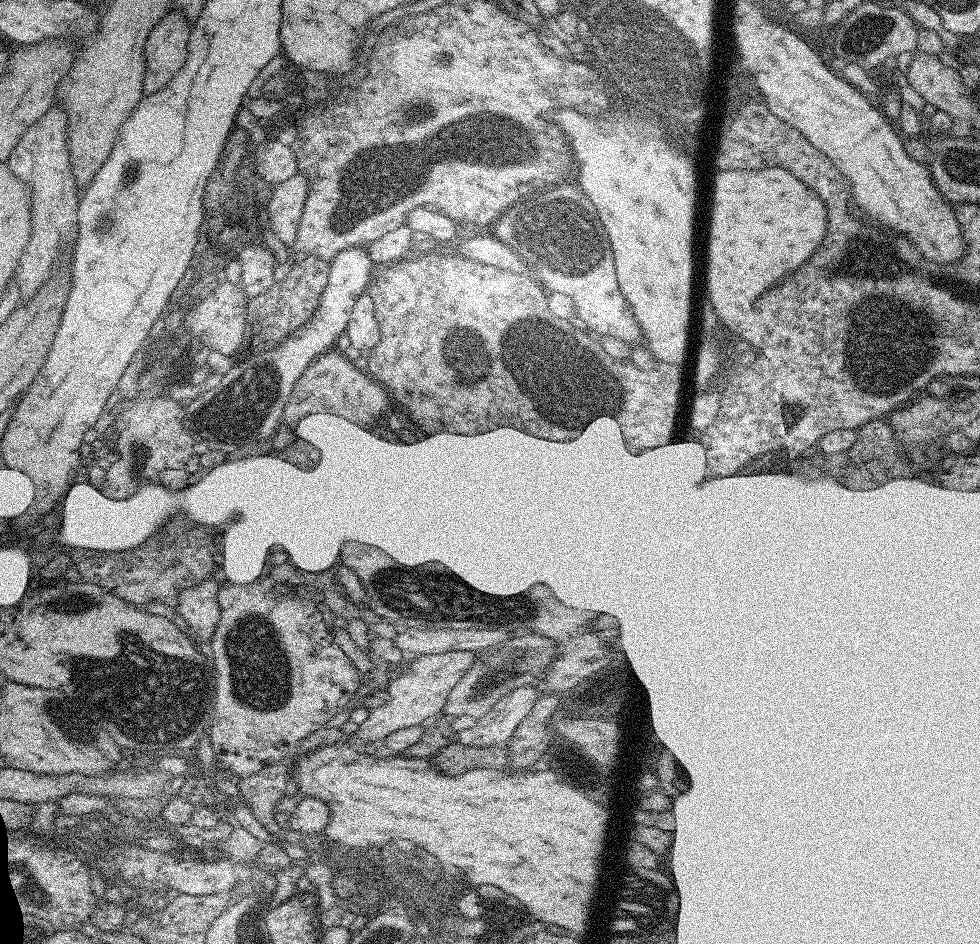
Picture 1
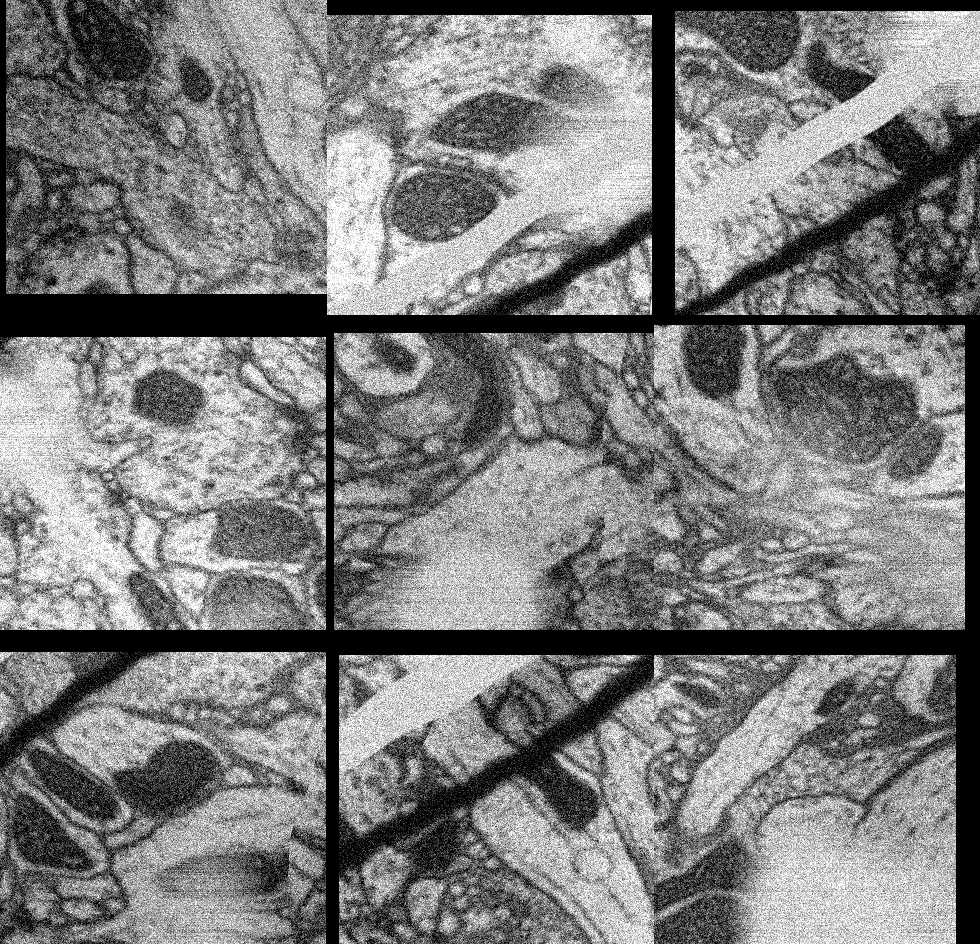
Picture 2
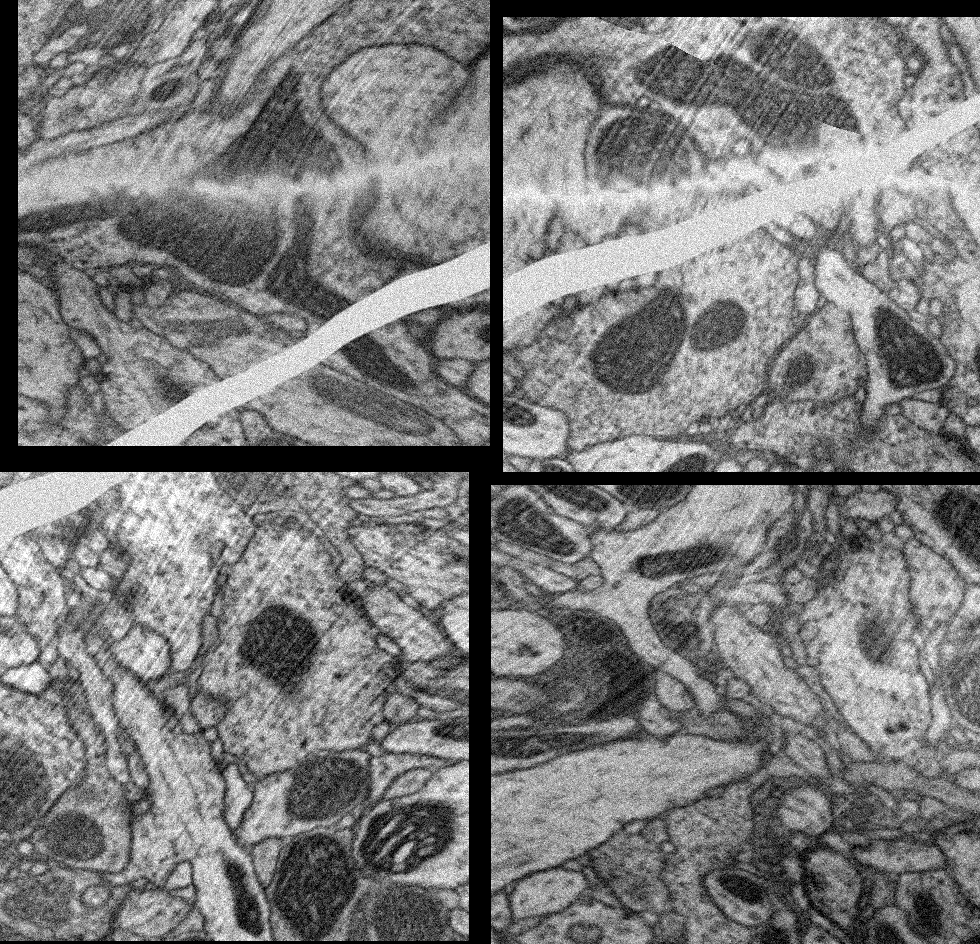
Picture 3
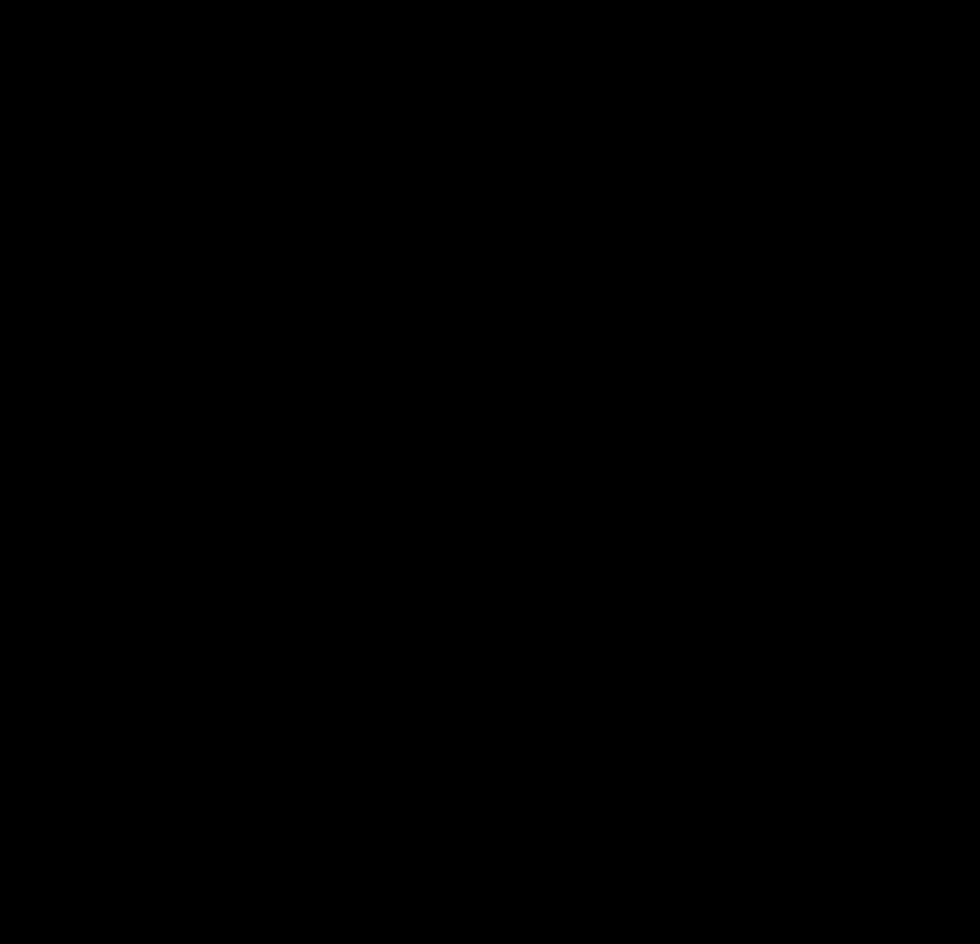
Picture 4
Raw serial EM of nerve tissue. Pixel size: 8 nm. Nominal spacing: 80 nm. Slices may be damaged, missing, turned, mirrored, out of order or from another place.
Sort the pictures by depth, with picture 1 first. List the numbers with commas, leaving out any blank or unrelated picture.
1, 2, 3

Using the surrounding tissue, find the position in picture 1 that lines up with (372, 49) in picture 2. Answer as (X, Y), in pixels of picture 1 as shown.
(601, 64)

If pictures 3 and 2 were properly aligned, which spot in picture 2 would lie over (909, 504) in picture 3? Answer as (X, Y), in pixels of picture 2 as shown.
(125, 199)

